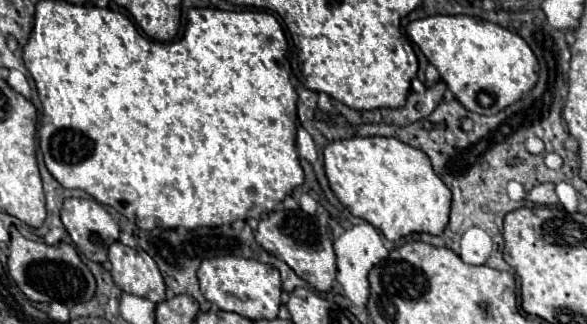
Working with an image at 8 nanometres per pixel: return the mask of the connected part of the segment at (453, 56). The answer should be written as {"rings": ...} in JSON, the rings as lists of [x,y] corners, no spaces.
{"rings":[[[427,16],[411,22],[407,26],[407,36],[411,42],[415,42],[421,52],[427,56],[427,60],[439,70],[443,82],[449,86],[453,96],[463,104],[467,110],[481,114],[481,116],[493,116],[507,108],[511,102],[517,102],[525,92],[529,92],[537,82],[537,58],[527,46],[527,42],[493,22],[487,22],[483,18],[475,16]]]}

